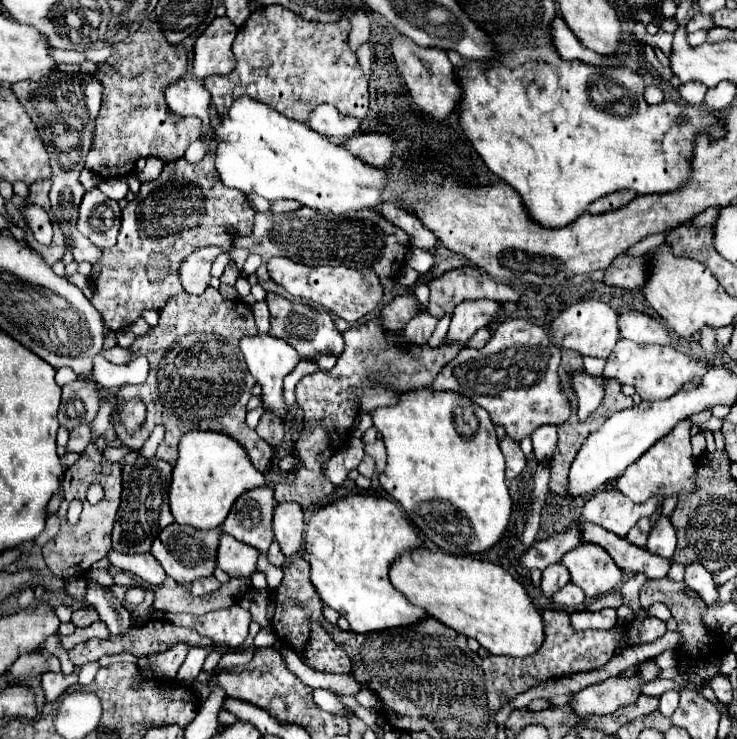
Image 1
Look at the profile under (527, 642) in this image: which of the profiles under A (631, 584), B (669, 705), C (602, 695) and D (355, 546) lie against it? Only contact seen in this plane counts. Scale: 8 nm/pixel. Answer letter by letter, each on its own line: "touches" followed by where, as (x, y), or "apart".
A: apart
B: apart
C: apart
D: touches (397, 588)

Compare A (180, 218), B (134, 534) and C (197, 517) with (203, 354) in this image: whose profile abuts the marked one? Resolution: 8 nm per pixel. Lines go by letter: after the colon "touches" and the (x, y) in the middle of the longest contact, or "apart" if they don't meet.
A: touches (170, 298)
B: touches (164, 460)
C: touches (227, 435)

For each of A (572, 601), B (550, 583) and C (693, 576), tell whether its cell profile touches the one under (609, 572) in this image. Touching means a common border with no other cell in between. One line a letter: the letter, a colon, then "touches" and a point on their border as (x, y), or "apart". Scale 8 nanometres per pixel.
A: touches (579, 587)
B: touches (567, 569)
C: apart

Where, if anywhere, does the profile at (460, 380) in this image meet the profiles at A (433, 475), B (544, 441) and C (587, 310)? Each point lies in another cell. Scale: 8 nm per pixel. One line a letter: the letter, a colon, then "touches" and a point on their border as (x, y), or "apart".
A: touches (466, 398)
B: touches (543, 425)
C: touches (551, 342)

